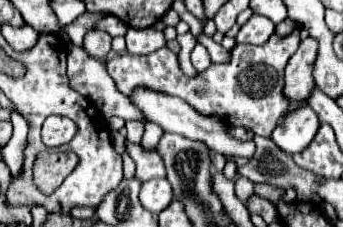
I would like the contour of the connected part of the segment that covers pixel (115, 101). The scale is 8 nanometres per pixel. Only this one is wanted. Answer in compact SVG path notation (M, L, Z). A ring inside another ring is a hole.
M72 44L68 50L68 80L70 86L86 96L88 100L102 100L102 114L104 118L120 116L124 120L142 120L146 122L144 114L114 86L106 66L100 60L90 58L84 48Z

